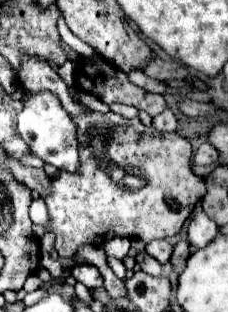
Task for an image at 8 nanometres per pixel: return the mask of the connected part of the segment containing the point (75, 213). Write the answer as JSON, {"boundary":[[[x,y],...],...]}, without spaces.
{"boundary":[[[22,57],[18,79],[24,89],[40,91],[48,89],[58,95],[62,107],[78,117],[78,143],[80,143],[80,167],[76,173],[58,170],[56,177],[50,179],[52,191],[46,197],[48,223],[46,231],[54,233],[54,249],[60,257],[72,257],[76,249],[84,243],[106,243],[112,237],[130,237],[150,243],[152,239],[166,239],[178,235],[184,221],[190,217],[196,203],[206,195],[204,179],[190,171],[192,147],[178,133],[158,133],[154,127],[144,127],[140,119],[124,119],[116,113],[84,113],[68,93],[68,85],[60,79],[58,71],[48,61],[38,61],[36,57]]]}

